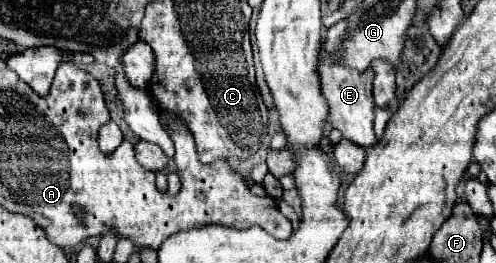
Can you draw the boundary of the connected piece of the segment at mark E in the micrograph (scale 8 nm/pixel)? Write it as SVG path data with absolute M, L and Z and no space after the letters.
M339 21L335 23L331 29L327 29L327 39L323 41L323 49L321 49L321 85L323 85L323 95L327 97L329 103L329 123L339 129L343 133L345 139L349 139L351 143L369 149L377 143L377 137L373 133L373 109L375 103L371 101L371 69L367 69L365 73L357 73L355 69L347 69L341 65L331 65L327 61L329 53L339 51L343 45L347 33L347 21Z

